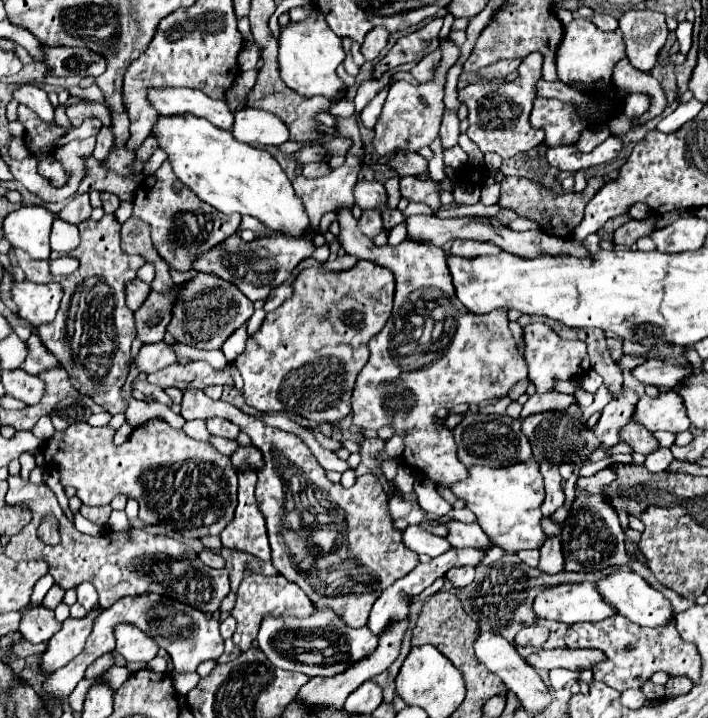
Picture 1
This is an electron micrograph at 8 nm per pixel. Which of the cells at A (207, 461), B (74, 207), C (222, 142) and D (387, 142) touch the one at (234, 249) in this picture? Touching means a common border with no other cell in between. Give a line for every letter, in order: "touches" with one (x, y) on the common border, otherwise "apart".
A: apart
B: apart
C: touches (297, 237)
D: apart

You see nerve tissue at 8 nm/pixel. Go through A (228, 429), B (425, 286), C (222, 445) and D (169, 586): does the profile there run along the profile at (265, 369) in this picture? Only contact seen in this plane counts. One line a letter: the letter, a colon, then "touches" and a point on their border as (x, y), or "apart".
A: apart
B: touches (380, 330)
C: apart
D: apart

